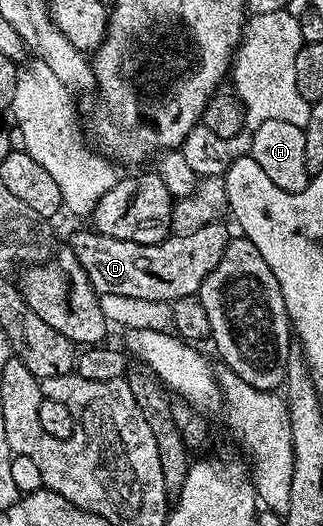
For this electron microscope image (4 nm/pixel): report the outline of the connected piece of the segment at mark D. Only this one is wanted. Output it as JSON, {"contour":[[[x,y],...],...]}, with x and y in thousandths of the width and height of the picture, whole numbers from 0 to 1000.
{"contour":[[[678,422],[632,428],[604,443],[529,445],[480,464],[375,456],[276,437],[235,443],[211,456],[211,470],[235,483],[235,498],[248,498],[260,521],[272,521],[272,536],[307,565],[381,563],[523,578],[545,567],[610,559],[632,529],[669,513],[669,502],[718,452],[693,428]]]}

